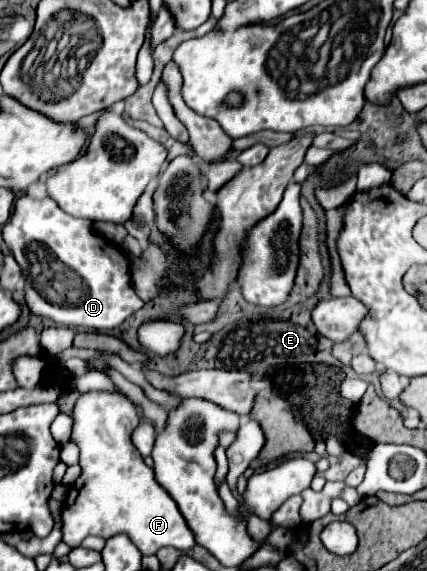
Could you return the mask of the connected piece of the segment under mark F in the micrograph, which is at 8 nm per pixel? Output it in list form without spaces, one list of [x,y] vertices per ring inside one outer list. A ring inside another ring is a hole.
[[[97,391],[83,393],[75,403],[73,421],[75,423],[73,423],[71,439],[75,439],[79,443],[79,449],[81,449],[79,465],[81,465],[83,473],[69,487],[69,493],[63,503],[63,511],[61,511],[63,541],[69,547],[77,547],[81,543],[81,539],[85,539],[89,535],[107,539],[117,533],[127,533],[143,555],[153,555],[161,547],[175,547],[179,551],[193,549],[197,543],[195,543],[193,531],[189,529],[187,521],[183,521],[179,507],[169,497],[169,493],[155,481],[153,469],[143,463],[143,459],[135,447],[133,447],[133,455],[131,455],[131,431],[139,425],[139,417],[137,417],[133,403],[129,399],[125,399],[125,395],[117,395],[117,393],[97,393]]]

